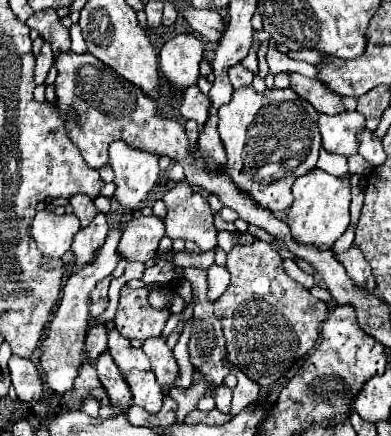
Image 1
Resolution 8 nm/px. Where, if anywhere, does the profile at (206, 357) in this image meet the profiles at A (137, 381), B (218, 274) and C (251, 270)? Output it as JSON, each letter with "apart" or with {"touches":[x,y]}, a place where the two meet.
{"A":"apart","B":{"touches":[207,287]},"C":{"touches":[221,328]}}

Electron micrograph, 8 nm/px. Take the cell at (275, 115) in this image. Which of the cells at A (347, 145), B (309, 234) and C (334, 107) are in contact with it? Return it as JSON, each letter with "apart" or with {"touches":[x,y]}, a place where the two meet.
{"A":{"touches":[318,130]},"B":{"touches":[292,186]},"C":{"touches":[305,99]}}

